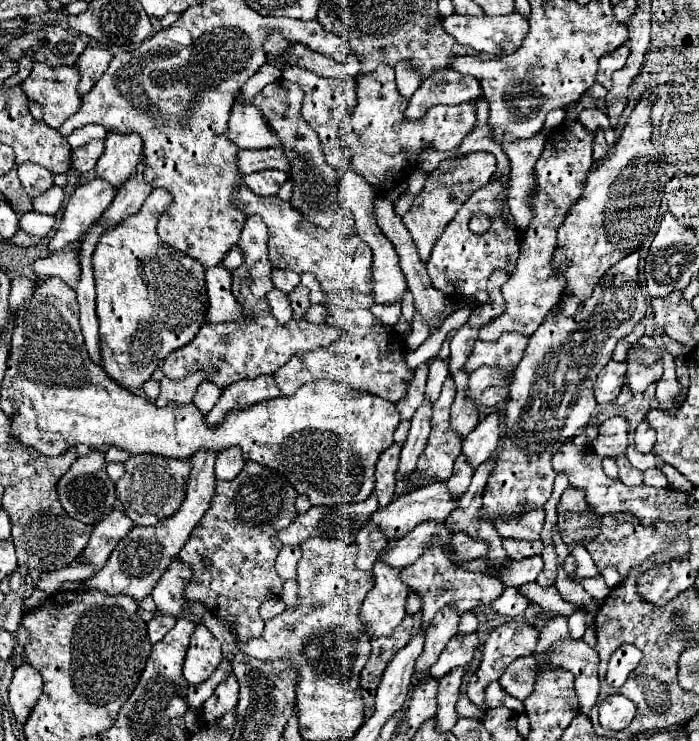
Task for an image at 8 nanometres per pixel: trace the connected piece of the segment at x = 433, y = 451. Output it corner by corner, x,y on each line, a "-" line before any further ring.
448,376
440,398
432,406
432,430
428,436
428,444
424,452
418,458
418,470
424,470
424,474
432,474
434,478
448,480
452,474
452,464
460,456
460,438
452,434
452,428
448,426
450,418
450,406
456,396
456,386
452,378

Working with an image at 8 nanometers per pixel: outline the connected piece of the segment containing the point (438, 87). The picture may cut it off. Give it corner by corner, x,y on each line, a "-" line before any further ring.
440,68
422,80
420,88
410,98
406,114
408,118
420,118
430,104
468,102
468,98
478,98
480,94
480,82
474,76
462,76
452,68

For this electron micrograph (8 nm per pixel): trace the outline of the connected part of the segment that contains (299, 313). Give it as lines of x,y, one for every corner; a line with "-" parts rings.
298,286
292,294
290,294
290,302
294,308
294,320
302,320
310,308
310,300
308,300
308,290
304,290
304,286

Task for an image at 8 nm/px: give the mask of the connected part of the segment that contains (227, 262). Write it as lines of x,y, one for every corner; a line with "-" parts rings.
234,246
228,254
226,254
226,258
224,258
224,266
228,266
230,270
234,270
236,266
240,266
244,262
244,252
240,250
240,246

